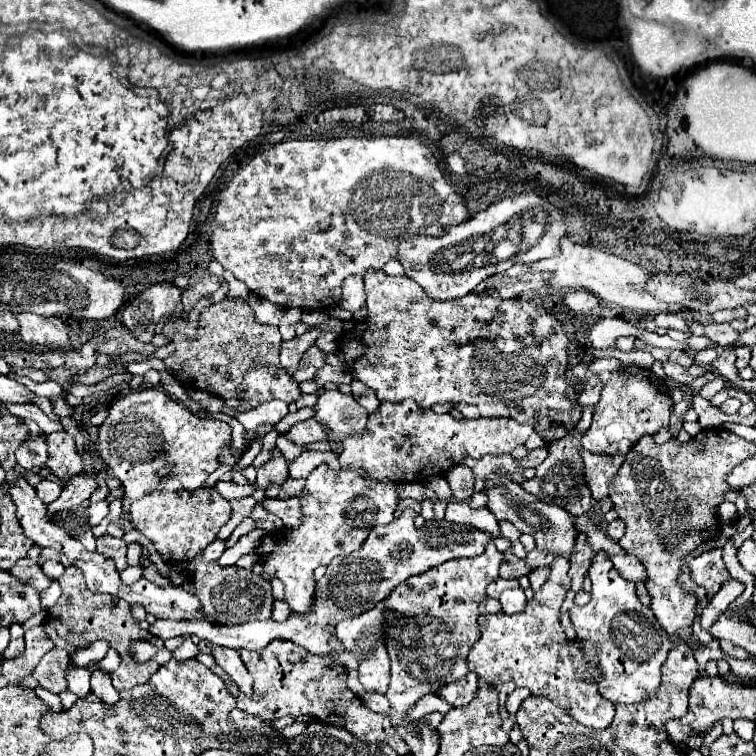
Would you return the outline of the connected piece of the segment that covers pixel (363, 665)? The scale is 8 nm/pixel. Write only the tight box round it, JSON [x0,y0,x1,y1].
[336,601,390,693]

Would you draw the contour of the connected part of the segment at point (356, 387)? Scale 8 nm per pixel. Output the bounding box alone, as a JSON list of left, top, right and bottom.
[352,381,380,413]

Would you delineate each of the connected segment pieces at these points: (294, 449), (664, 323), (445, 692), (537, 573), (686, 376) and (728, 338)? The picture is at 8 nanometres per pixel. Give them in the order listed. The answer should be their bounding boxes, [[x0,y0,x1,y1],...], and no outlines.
[[276,435,303,464],[654,313,690,333],[440,671,478,707],[528,567,550,591],[662,363,706,383],[704,323,738,347]]

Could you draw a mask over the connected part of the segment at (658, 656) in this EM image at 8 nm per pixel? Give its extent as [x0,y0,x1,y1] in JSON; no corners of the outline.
[568,553,672,703]

